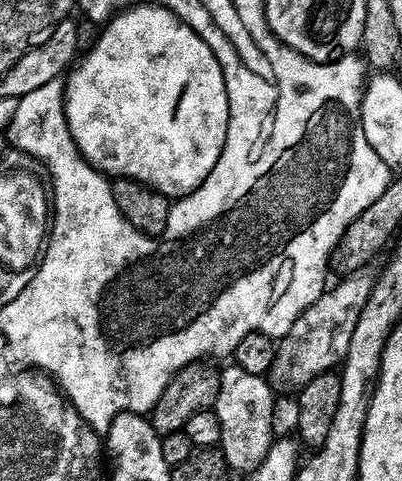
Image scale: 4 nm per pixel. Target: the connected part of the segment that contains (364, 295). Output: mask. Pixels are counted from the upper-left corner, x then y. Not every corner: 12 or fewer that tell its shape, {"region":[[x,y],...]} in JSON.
{"region":[[375,267],[329,287],[279,341],[270,380],[299,390],[335,369]]}

